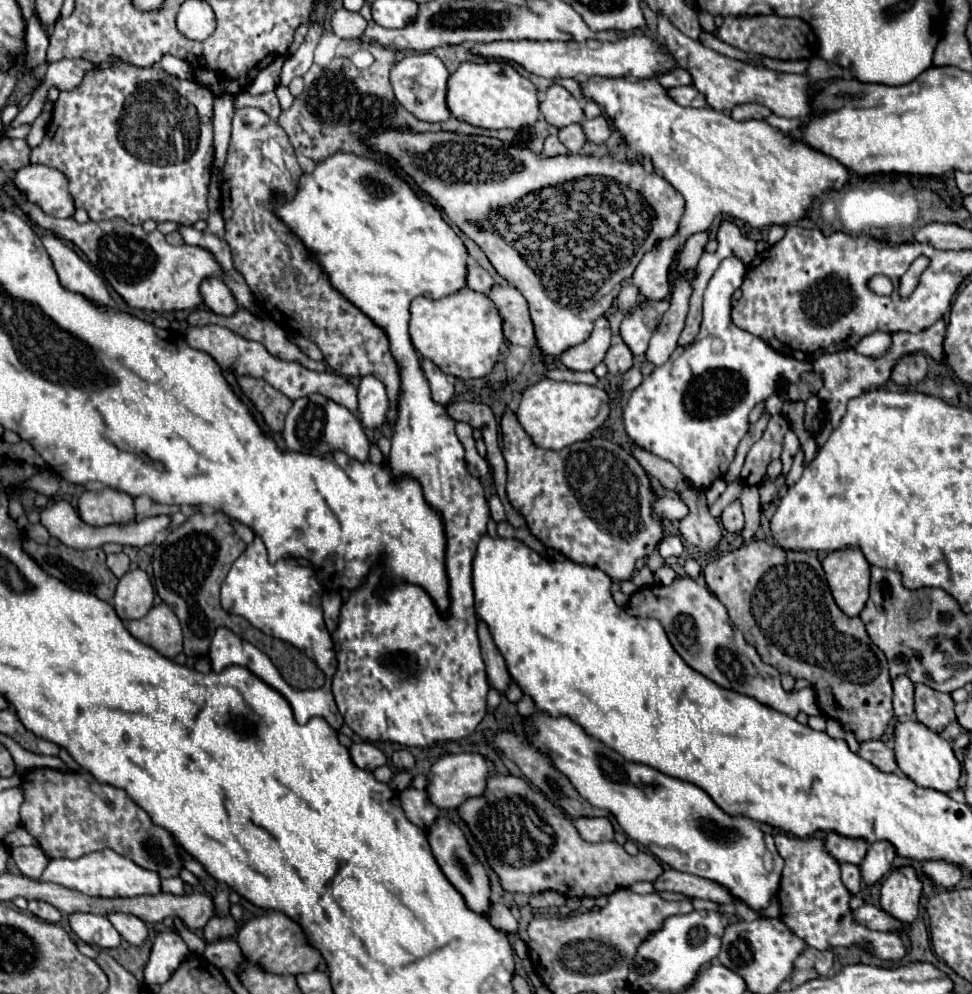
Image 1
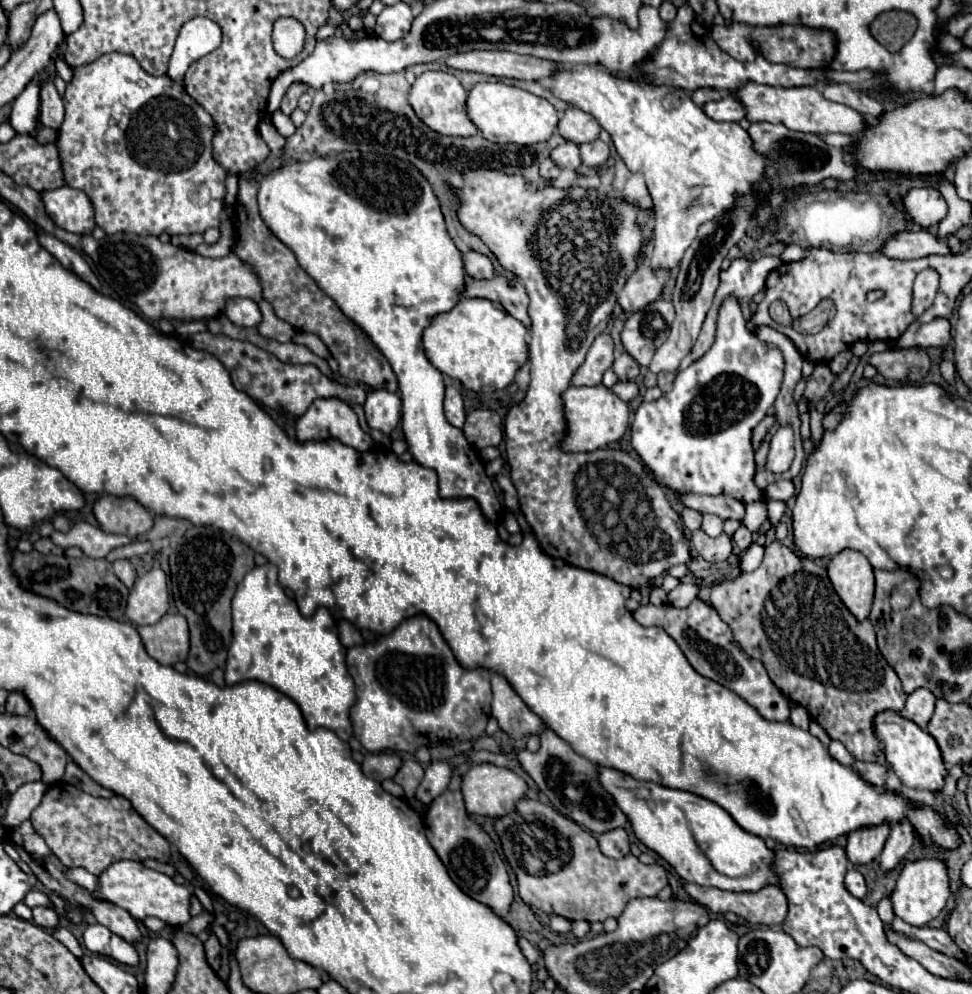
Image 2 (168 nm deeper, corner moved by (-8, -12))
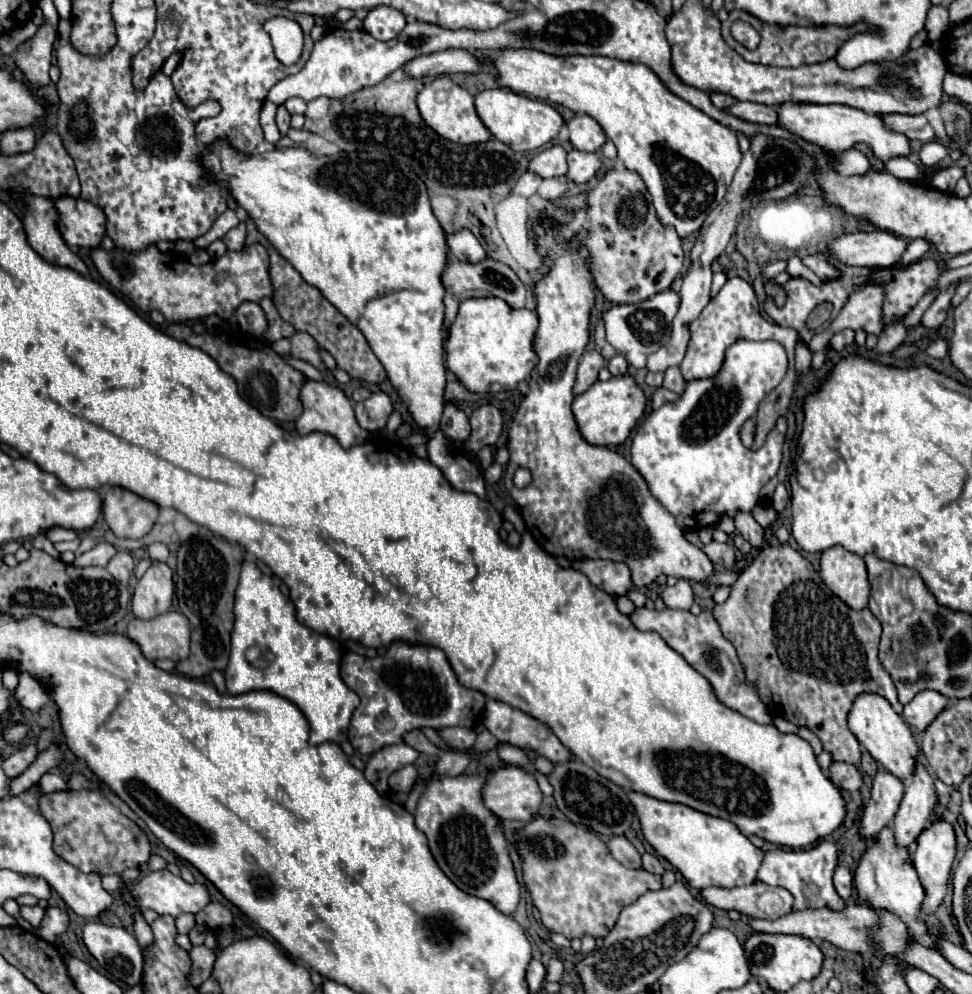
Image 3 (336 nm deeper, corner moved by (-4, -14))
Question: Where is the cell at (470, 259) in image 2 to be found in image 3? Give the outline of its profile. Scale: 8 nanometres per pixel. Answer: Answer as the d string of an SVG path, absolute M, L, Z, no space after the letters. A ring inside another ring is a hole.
M460 230L452 236L446 236L450 254L454 254L458 260L464 260L468 264L476 264L476 260L484 260L486 252L476 240L476 236L470 230Z

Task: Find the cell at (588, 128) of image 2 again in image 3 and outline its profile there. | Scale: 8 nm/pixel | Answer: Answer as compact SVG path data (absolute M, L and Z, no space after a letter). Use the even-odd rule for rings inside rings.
M576 114L572 120L566 122L566 126L570 132L570 142L576 150L594 152L600 150L600 146L606 142L604 130L588 114Z

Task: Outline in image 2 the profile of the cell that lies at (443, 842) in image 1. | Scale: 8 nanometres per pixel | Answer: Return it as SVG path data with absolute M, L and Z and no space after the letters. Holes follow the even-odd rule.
M442 792L424 812L426 836L444 862L450 878L460 886L462 892L472 896L474 900L490 906L500 918L506 918L510 904L514 900L514 890L508 878L506 864L502 862L496 844L492 838L482 830L482 826L466 812L462 792Z

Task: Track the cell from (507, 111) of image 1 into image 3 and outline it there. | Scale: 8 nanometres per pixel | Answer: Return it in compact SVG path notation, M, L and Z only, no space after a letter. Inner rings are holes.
M506 88L484 90L474 98L474 104L476 104L476 112L480 120L490 130L490 134L496 140L508 144L516 152L528 152L528 150L548 144L550 140L556 138L556 134L560 132L564 124L562 116L556 112L554 106L540 102L540 100L532 100L524 94L516 94Z

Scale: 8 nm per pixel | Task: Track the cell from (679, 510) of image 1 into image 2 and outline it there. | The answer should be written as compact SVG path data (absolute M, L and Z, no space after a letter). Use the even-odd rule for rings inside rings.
M684 508L682 510L682 520L686 524L688 530L698 530L700 528L700 522L702 522L702 514L692 510L692 508Z

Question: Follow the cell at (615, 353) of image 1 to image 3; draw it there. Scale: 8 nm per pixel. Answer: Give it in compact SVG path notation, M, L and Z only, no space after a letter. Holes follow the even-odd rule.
M616 354L610 362L608 362L608 370L612 376L624 376L626 370L628 370L628 362L622 354Z

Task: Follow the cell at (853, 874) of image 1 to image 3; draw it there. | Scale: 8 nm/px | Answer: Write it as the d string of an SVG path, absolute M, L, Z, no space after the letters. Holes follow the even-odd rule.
M838 866L836 868L836 874L834 874L834 888L836 888L836 892L844 898L844 900L848 900L850 898L850 894L852 894L852 872L848 870L848 868L844 868L844 866Z

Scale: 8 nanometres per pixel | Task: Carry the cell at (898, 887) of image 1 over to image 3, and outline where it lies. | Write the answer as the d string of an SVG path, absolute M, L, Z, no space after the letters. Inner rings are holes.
M936 820L928 830L924 830L918 836L918 848L916 848L916 854L912 858L912 864L914 864L916 872L918 872L922 888L926 892L924 902L922 902L922 912L924 914L934 914L936 908L940 906L942 898L946 896L954 856L956 856L956 836L954 836L954 828L948 822Z

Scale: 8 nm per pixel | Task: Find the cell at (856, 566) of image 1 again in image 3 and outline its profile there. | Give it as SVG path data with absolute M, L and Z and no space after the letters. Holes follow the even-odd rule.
M842 546L824 550L820 558L820 578L852 610L864 610L868 606L870 584L866 564L858 554Z

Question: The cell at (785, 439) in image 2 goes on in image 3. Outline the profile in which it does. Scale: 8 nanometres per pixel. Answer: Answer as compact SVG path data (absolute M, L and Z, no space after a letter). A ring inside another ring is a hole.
M738 340L728 346L724 354L724 364L716 376L708 380L690 380L684 386L684 392L678 400L666 402L662 408L652 410L644 422L638 426L630 454L634 468L644 476L650 486L650 492L656 500L676 518L676 522L686 530L686 518L692 518L698 528L712 526L722 514L736 514L738 510L750 512L758 502L760 488L770 480L770 476L778 474L782 464L782 448L786 438L786 418L780 416L776 428L770 432L764 448L760 452L752 452L744 448L740 442L740 428L748 418L754 418L762 400L780 384L786 376L788 358L780 344L776 342L748 342Z

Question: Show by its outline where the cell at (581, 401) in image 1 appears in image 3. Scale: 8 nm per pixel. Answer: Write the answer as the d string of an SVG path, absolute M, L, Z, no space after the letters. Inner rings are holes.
M630 376L610 378L608 382L598 380L586 392L574 396L572 402L572 412L580 428L580 434L588 444L594 446L622 444L630 436L630 430L634 428L638 418L644 414L644 408L646 408L646 396Z

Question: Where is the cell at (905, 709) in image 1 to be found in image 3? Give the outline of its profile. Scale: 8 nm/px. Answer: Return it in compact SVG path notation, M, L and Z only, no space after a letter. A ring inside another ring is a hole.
M924 690L916 694L902 710L902 718L910 724L916 732L924 732L926 726L946 708L948 698L934 690Z

